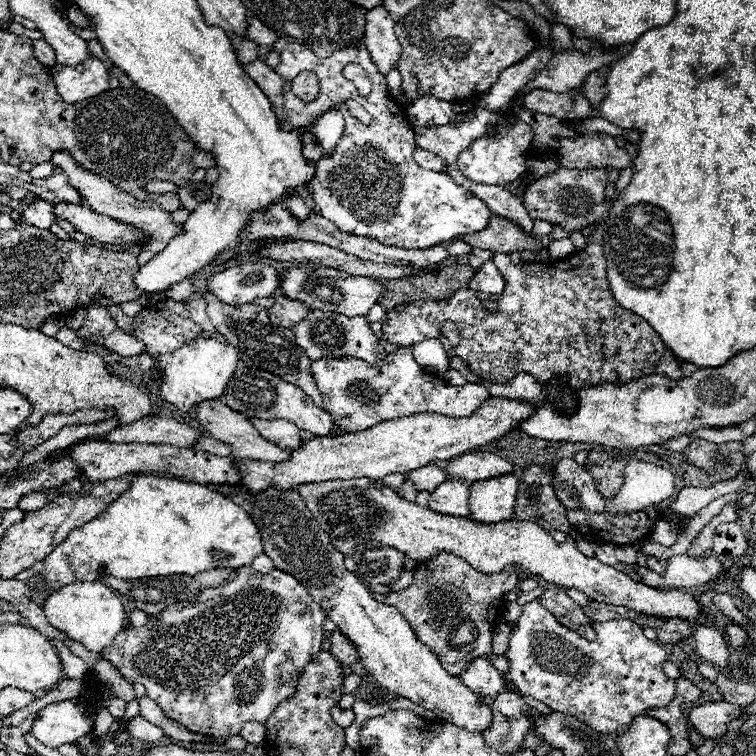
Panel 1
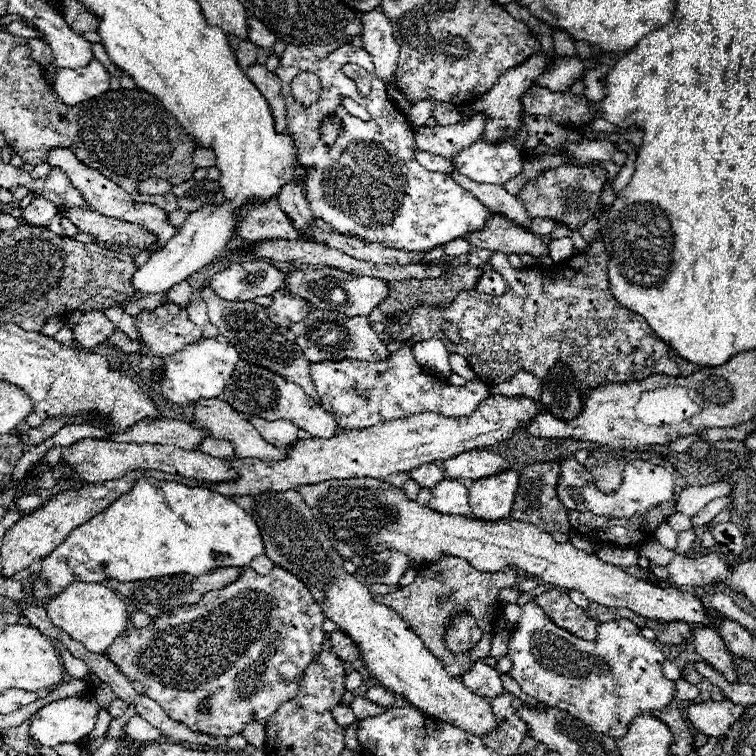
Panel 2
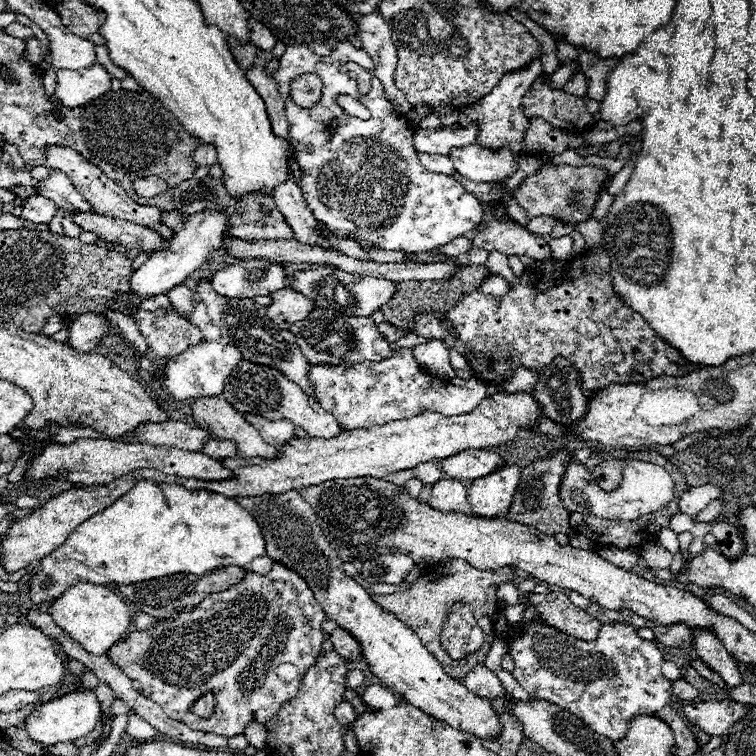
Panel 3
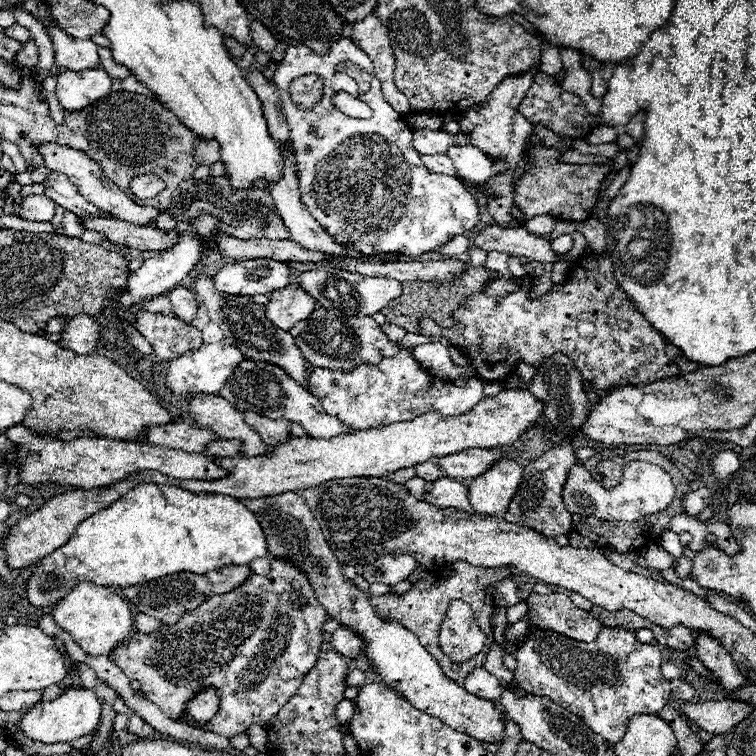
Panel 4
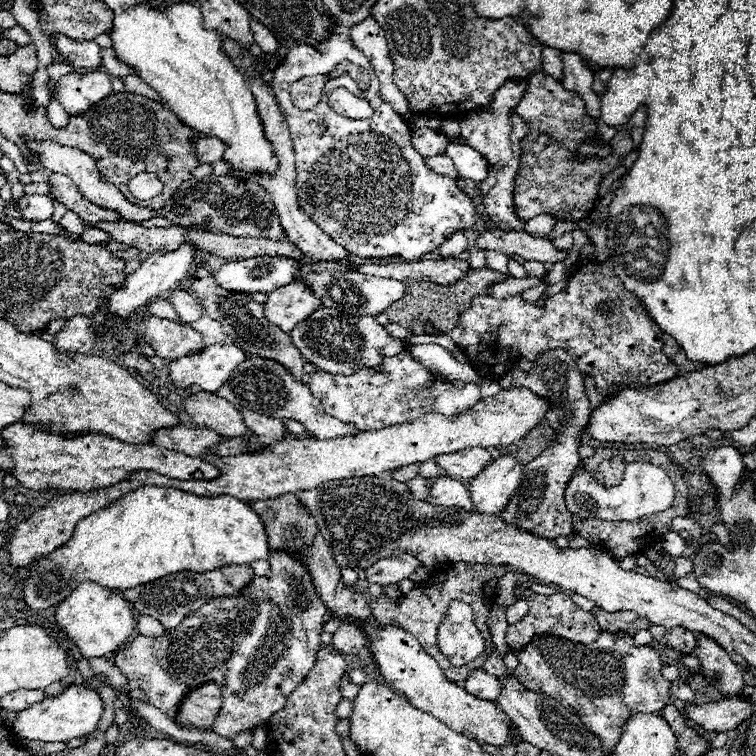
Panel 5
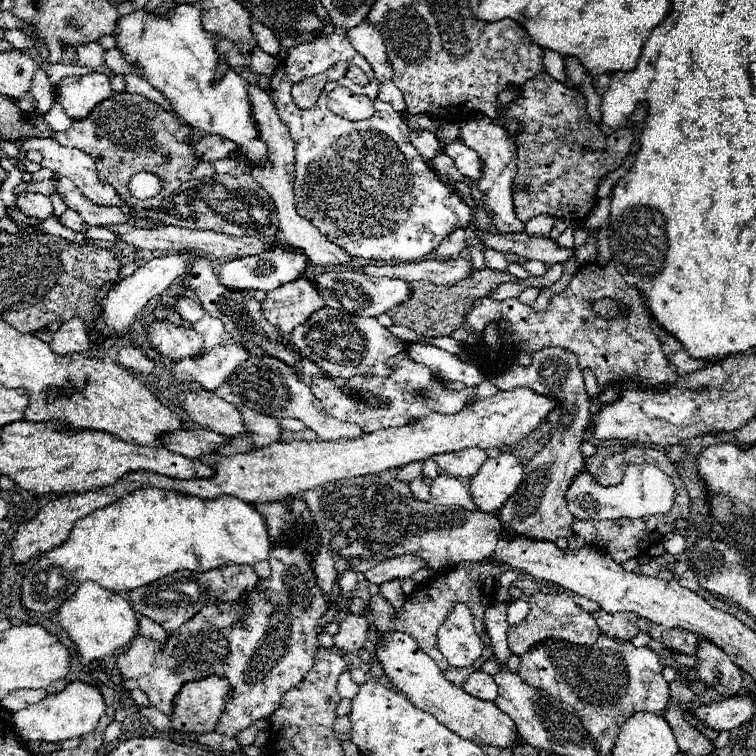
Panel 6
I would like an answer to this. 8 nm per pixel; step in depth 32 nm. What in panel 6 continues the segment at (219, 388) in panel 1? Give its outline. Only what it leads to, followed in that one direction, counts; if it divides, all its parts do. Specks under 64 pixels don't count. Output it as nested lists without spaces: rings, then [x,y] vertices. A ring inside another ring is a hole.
[[[242,344],[214,346],[204,358],[184,358],[174,364],[172,372],[178,382],[194,380],[204,390],[214,390],[234,372],[236,366],[248,360],[248,350]]]

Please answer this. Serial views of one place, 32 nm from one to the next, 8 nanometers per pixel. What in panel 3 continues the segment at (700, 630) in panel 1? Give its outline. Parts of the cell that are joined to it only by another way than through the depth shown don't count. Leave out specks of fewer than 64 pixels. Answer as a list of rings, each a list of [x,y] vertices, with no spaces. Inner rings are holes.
[[[694,630],[694,648],[700,660],[714,670],[726,682],[726,686],[730,684],[730,688],[734,688],[742,684],[742,676],[734,658],[710,630]]]

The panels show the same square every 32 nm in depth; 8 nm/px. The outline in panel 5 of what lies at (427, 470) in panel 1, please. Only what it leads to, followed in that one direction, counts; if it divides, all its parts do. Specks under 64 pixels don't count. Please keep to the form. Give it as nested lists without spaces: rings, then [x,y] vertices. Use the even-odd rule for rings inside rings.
[[[428,460],[420,464],[420,476],[434,480],[436,476],[442,476],[442,470],[438,470],[438,464],[434,460]]]

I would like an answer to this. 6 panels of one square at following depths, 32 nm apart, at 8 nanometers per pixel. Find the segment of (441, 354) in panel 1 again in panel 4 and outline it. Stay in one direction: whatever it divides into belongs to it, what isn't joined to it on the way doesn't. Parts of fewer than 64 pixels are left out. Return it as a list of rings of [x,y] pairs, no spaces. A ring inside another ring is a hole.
[[[432,342],[432,344],[422,344],[422,346],[414,346],[412,348],[412,356],[414,360],[418,360],[430,374],[442,378],[442,380],[476,380],[476,372],[472,366],[458,366],[452,362],[448,348]]]

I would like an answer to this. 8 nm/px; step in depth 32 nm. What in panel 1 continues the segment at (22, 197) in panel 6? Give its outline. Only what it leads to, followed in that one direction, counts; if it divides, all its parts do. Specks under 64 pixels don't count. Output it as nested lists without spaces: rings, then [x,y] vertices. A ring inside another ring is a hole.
[[[36,198],[30,206],[24,208],[22,218],[24,218],[28,224],[34,224],[36,228],[44,228],[44,230],[48,230],[50,224],[52,224],[52,220],[55,218],[54,207],[46,200]]]

